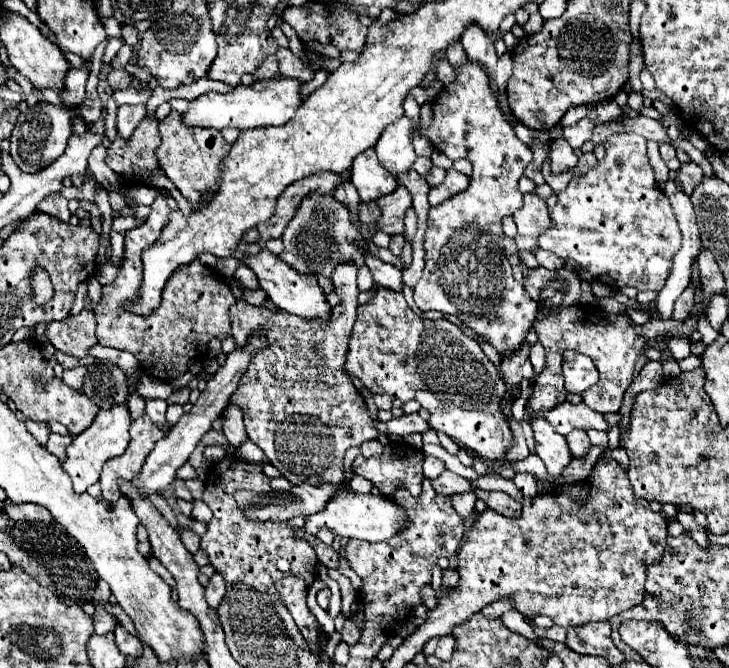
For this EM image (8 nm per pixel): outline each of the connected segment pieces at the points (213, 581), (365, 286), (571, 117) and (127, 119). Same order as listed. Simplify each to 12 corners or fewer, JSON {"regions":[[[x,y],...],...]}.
{"regions":[[[220,573],[210,577],[206,585],[206,601],[216,611],[226,585]],[[366,265],[358,269],[358,289],[370,291],[374,285]],[[572,107],[562,117],[562,127],[586,117],[588,107]],[[144,105],[118,107],[118,135],[132,137],[146,117]]]}

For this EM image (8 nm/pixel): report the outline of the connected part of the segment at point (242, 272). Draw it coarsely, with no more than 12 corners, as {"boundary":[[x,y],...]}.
{"boundary":[[238,265],[234,279],[246,289],[260,287],[256,275],[244,265]]}

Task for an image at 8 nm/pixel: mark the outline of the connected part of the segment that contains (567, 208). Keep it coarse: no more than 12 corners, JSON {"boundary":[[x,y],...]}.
{"boundary":[[644,137],[558,193],[538,247],[660,291],[680,227]]}

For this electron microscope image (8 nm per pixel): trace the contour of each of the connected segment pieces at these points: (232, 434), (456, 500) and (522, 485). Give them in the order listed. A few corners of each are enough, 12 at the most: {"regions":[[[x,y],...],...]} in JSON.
{"regions":[[[236,403],[222,413],[224,437],[230,445],[246,441],[242,413]],[[472,491],[452,497],[462,519],[474,517],[476,495]],[[518,473],[514,483],[522,495],[532,497],[536,491],[536,477]]]}

